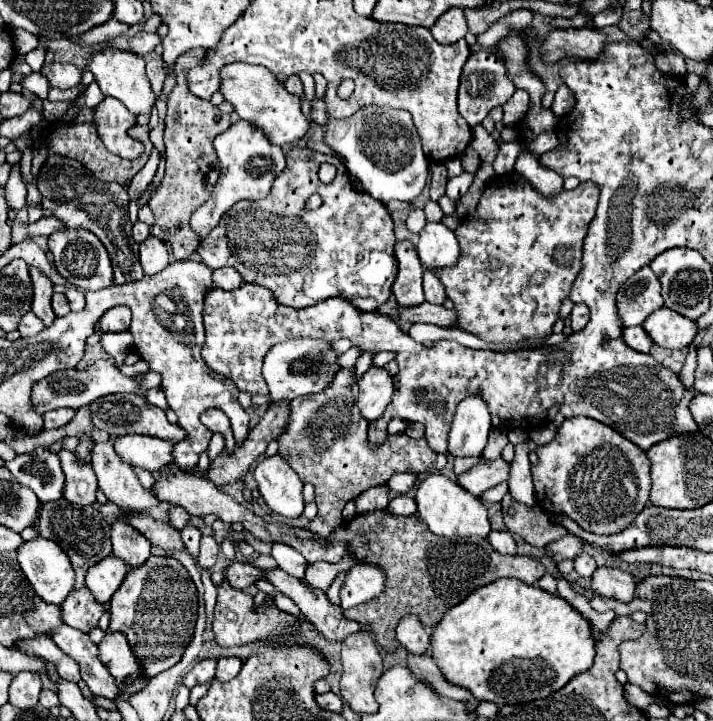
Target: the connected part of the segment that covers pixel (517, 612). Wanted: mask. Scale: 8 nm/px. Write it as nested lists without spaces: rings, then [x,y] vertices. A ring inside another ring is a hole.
[[[500,578],[472,592],[460,606],[448,610],[440,626],[432,632],[432,658],[444,670],[444,676],[458,686],[476,694],[478,700],[504,704],[524,704],[564,688],[574,676],[590,670],[594,664],[594,638],[590,622],[558,594],[544,592],[538,586],[524,584],[514,578]]]

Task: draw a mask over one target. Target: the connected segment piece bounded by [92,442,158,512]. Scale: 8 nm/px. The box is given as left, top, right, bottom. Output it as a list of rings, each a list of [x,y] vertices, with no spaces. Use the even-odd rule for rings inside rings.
[[[96,442],[92,460],[92,468],[98,476],[98,486],[110,502],[138,512],[146,512],[158,502],[152,494],[148,494],[148,490],[142,488],[132,466],[118,458],[112,442]]]

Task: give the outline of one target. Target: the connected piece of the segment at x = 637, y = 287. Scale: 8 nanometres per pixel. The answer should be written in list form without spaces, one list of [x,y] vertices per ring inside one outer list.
[[[650,266],[640,268],[622,284],[616,294],[616,306],[624,328],[640,326],[652,312],[664,306],[660,282]]]

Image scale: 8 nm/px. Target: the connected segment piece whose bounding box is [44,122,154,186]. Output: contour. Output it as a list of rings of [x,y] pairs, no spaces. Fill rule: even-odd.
[[[54,122],[54,124],[48,124],[44,136],[46,136],[48,144],[50,144],[50,146],[48,146],[48,154],[56,154],[56,156],[64,156],[64,158],[78,160],[84,168],[88,168],[88,170],[90,170],[96,178],[100,178],[102,182],[118,182],[120,186],[126,186],[126,184],[134,178],[134,174],[146,164],[152,148],[154,148],[152,142],[150,142],[150,138],[148,138],[148,132],[150,132],[150,126],[148,126],[148,124],[146,124],[146,126],[134,124],[134,126],[130,128],[130,134],[132,134],[136,140],[142,140],[144,146],[146,146],[144,154],[142,154],[140,158],[136,158],[136,160],[122,160],[120,156],[110,154],[110,152],[106,150],[106,146],[102,144],[102,140],[100,140],[100,136],[98,136],[98,132],[96,132],[94,122],[72,124],[72,126],[58,126],[58,122]]]

